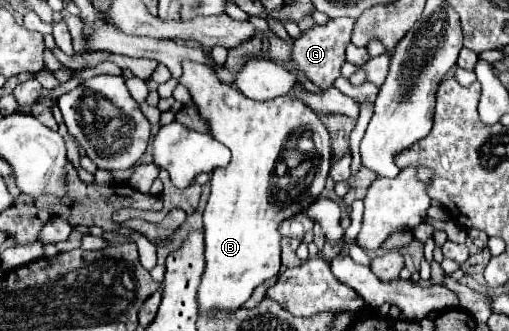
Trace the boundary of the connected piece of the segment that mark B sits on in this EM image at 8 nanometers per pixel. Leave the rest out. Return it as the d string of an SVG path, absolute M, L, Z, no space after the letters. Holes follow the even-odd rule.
M183 62L183 76L179 78L179 82L183 86L187 86L187 90L193 96L193 102L199 106L201 116L207 120L209 128L211 128L211 136L217 138L223 146L227 146L233 154L231 162L227 168L217 168L211 176L211 196L203 214L203 222L205 222L205 272L199 284L199 292L197 292L197 300L199 300L199 308L227 308L227 310L237 310L253 292L255 286L259 286L261 282L277 276L279 266L281 266L281 234L277 232L279 224L283 220L299 214L301 210L305 210L323 190L327 174L329 174L329 156L331 156L331 142L329 142L329 132L323 126L323 122L319 120L319 116L301 100L297 98L289 98L289 94L285 96L277 96L273 100L267 102L253 102L247 100L237 88L233 86L225 86L217 80L215 72L205 66L205 64L197 64L197 62ZM283 148L297 148L303 150L301 156L305 156L301 160L299 166L295 166L291 172L295 174L295 170L299 170L299 194L293 194L291 198L287 198L289 202L281 204L279 198L273 196L273 170L277 166L277 160L281 158Z

